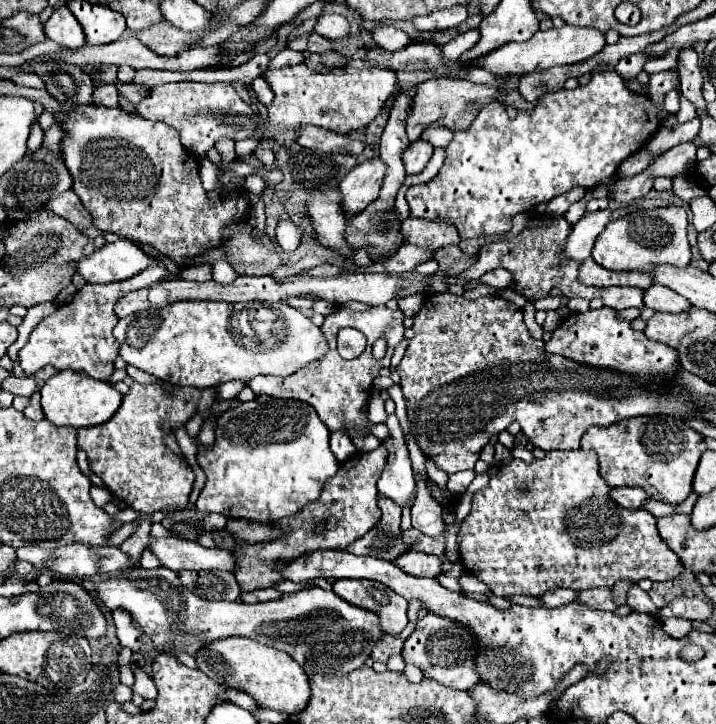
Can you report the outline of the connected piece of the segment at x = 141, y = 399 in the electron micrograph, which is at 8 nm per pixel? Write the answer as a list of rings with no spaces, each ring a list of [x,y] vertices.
[[[134,383],[130,387],[130,393],[124,395],[118,413],[114,413],[114,417],[110,421],[106,421],[106,425],[78,431],[78,447],[88,453],[90,469],[104,481],[108,491],[112,491],[118,499],[126,501],[128,507],[132,507],[136,513],[150,517],[154,511],[164,511],[168,507],[184,509],[188,503],[192,485],[194,485],[194,471],[182,461],[182,457],[178,457],[164,445],[162,437],[164,437],[166,429],[184,425],[196,413],[204,413],[206,417],[210,417],[212,415],[210,407],[214,403],[216,403],[216,389],[172,387],[172,391],[166,393],[162,385]]]

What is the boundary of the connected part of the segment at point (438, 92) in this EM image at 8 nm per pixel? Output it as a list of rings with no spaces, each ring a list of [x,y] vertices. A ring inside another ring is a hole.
[[[434,77],[424,83],[418,83],[414,87],[414,101],[412,101],[412,115],[406,119],[406,133],[410,141],[420,139],[422,131],[428,127],[446,127],[452,131],[468,129],[468,125],[474,121],[474,117],[480,113],[480,109],[492,101],[496,101],[500,95],[498,87],[478,85],[468,79],[456,79],[456,77]]]

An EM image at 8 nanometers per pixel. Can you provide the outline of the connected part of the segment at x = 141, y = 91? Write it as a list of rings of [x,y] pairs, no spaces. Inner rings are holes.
[[[120,81],[113,82],[118,91],[128,97],[130,101],[140,101],[140,97],[146,97],[148,87],[146,85],[136,85],[136,83],[120,83]]]

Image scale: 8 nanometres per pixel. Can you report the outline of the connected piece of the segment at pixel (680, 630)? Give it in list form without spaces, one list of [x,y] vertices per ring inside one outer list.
[[[662,619],[662,625],[664,625],[664,631],[676,639],[686,637],[692,631],[692,623],[688,619]]]

